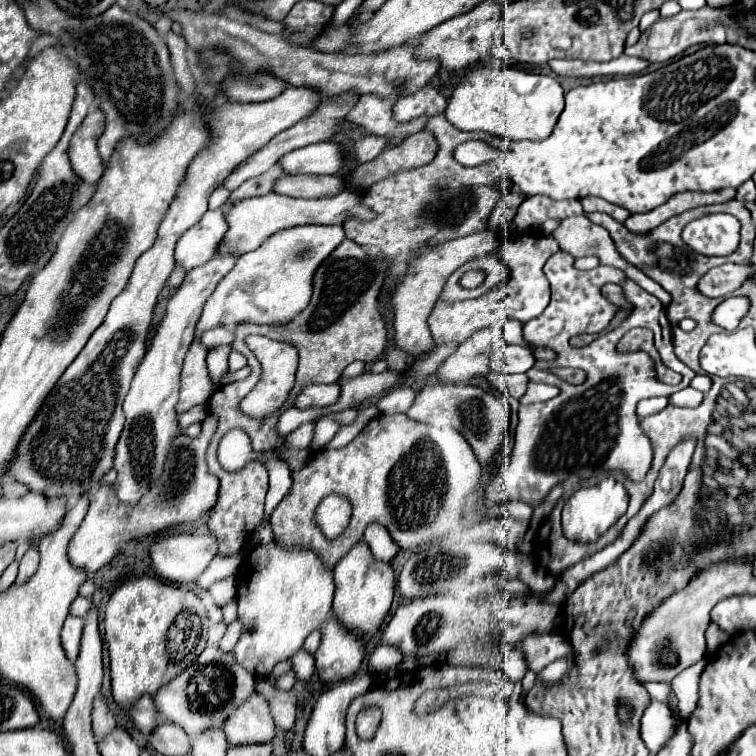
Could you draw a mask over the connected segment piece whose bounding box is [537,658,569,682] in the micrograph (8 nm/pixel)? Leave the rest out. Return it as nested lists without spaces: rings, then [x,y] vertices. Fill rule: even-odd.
[[[559,658],[559,660],[555,660],[553,664],[549,664],[549,666],[543,670],[543,674],[537,676],[537,680],[541,680],[541,682],[557,682],[557,680],[563,678],[563,674],[565,674],[567,670],[569,670],[569,664],[565,662],[565,658]]]

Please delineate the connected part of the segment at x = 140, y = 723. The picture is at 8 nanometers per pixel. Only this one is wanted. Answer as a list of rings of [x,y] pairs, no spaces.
[[[143,696],[139,698],[139,702],[129,710],[131,712],[131,718],[135,722],[135,726],[143,732],[143,734],[151,734],[157,724],[159,724],[159,718],[157,718],[157,708],[155,708],[155,702],[151,696]]]

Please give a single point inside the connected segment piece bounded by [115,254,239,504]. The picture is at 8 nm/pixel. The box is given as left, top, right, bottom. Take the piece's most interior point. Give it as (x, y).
(151, 425)

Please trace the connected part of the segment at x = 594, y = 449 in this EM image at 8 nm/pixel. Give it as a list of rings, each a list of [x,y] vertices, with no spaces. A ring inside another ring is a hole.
[[[605,268],[607,270],[607,282],[615,282],[615,284],[621,284],[623,286],[623,293],[626,293],[626,298],[632,305],[632,311],[627,316],[627,320],[619,326],[619,328],[615,328],[615,330],[611,330],[611,332],[607,332],[607,334],[603,334],[603,336],[599,336],[593,344],[589,344],[589,346],[583,346],[583,348],[571,348],[571,344],[569,342],[553,342],[551,344],[551,348],[557,352],[557,360],[553,360],[549,366],[545,366],[543,362],[537,362],[529,372],[527,372],[527,376],[539,376],[539,382],[549,382],[549,384],[557,384],[559,388],[561,388],[561,394],[559,396],[555,396],[555,398],[551,398],[551,400],[547,400],[547,402],[541,402],[541,404],[525,404],[525,406],[521,406],[519,408],[519,426],[517,426],[517,434],[515,434],[515,448],[513,448],[513,454],[511,454],[511,460],[509,460],[509,464],[501,464],[501,470],[499,470],[499,474],[495,476],[495,480],[493,482],[489,482],[487,484],[487,488],[485,488],[485,494],[483,494],[483,498],[487,500],[487,502],[505,502],[505,500],[521,500],[521,502],[525,502],[525,504],[529,504],[531,508],[535,508],[535,506],[539,506],[541,502],[543,502],[543,498],[549,494],[549,490],[555,486],[555,484],[563,484],[563,482],[567,482],[569,478],[573,480],[573,476],[575,478],[591,478],[591,476],[597,476],[597,474],[601,474],[601,472],[607,472],[607,470],[625,470],[625,474],[631,478],[631,480],[643,480],[645,478],[645,474],[647,474],[647,470],[649,470],[649,466],[651,466],[651,458],[653,458],[653,450],[651,450],[651,442],[649,442],[649,438],[643,434],[643,430],[637,426],[637,414],[635,414],[635,406],[637,406],[637,402],[639,400],[643,400],[643,398],[651,398],[651,396],[671,396],[671,394],[675,394],[675,392],[679,392],[679,390],[683,390],[683,388],[687,388],[690,384],[690,381],[694,378],[695,373],[679,358],[676,359],[676,355],[674,353],[673,345],[672,345],[672,329],[669,320],[667,320],[667,312],[665,312],[665,306],[655,298],[655,296],[651,296],[649,292],[645,292],[642,288],[639,288],[635,282],[631,282],[627,276],[625,276],[625,272],[623,270],[617,270],[617,268]],[[635,326],[643,326],[643,328],[649,328],[649,330],[653,330],[653,338],[657,338],[655,343],[656,349],[658,350],[661,360],[665,366],[678,372],[681,374],[683,379],[677,386],[669,386],[669,384],[661,384],[661,382],[657,382],[655,380],[655,376],[653,376],[653,370],[651,370],[651,362],[647,360],[647,364],[637,364],[637,354],[619,354],[617,352],[617,344],[615,342],[619,342],[621,340],[621,336],[629,330],[629,328],[635,328]],[[551,368],[583,368],[585,372],[589,372],[589,378],[587,378],[587,382],[583,384],[583,386],[571,386],[571,384],[567,384],[565,380],[561,380],[561,378],[551,378],[551,376],[555,376],[553,372],[551,372]]]

